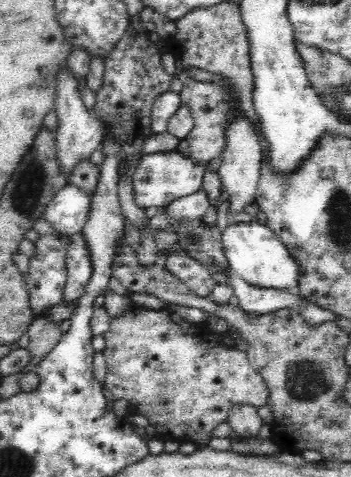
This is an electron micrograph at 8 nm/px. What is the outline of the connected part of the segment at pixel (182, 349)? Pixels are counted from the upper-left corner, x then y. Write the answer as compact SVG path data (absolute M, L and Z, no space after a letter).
M131 305L121 316L113 317L110 322L110 327L103 334L105 339L105 348L102 353L106 360L106 384L111 390L115 400L127 400L130 408L130 413L141 414L148 419L148 424L152 426L155 434L164 438L169 438L178 441L191 441L195 446L207 446L213 438L213 431L219 424L227 418L230 408L235 405L251 405L256 409L261 406L266 406L269 398L269 389L265 386L263 377L252 367L246 351L238 349L237 346L227 346L223 343L224 333L216 333L209 327L208 321L203 321L201 324L191 324L171 310L148 309L142 306Z

